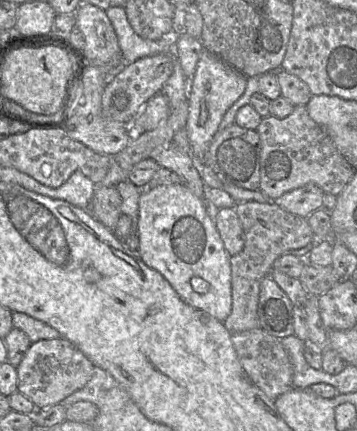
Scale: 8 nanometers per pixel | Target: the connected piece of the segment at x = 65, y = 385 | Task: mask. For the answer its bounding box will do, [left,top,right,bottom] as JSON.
[17,338,93,410]

